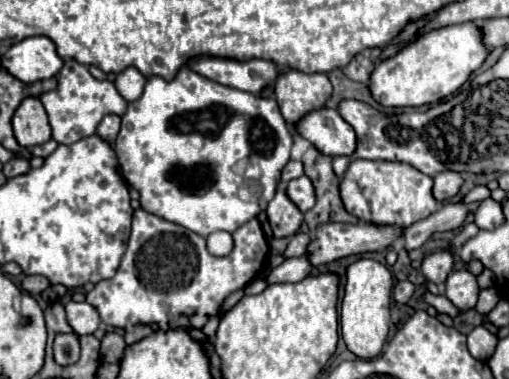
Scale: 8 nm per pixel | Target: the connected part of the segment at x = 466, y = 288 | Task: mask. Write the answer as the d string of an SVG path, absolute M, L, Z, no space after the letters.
M453 271L447 281L445 281L447 293L445 297L459 309L459 311L469 311L477 303L479 295L479 285L477 279L469 271Z

